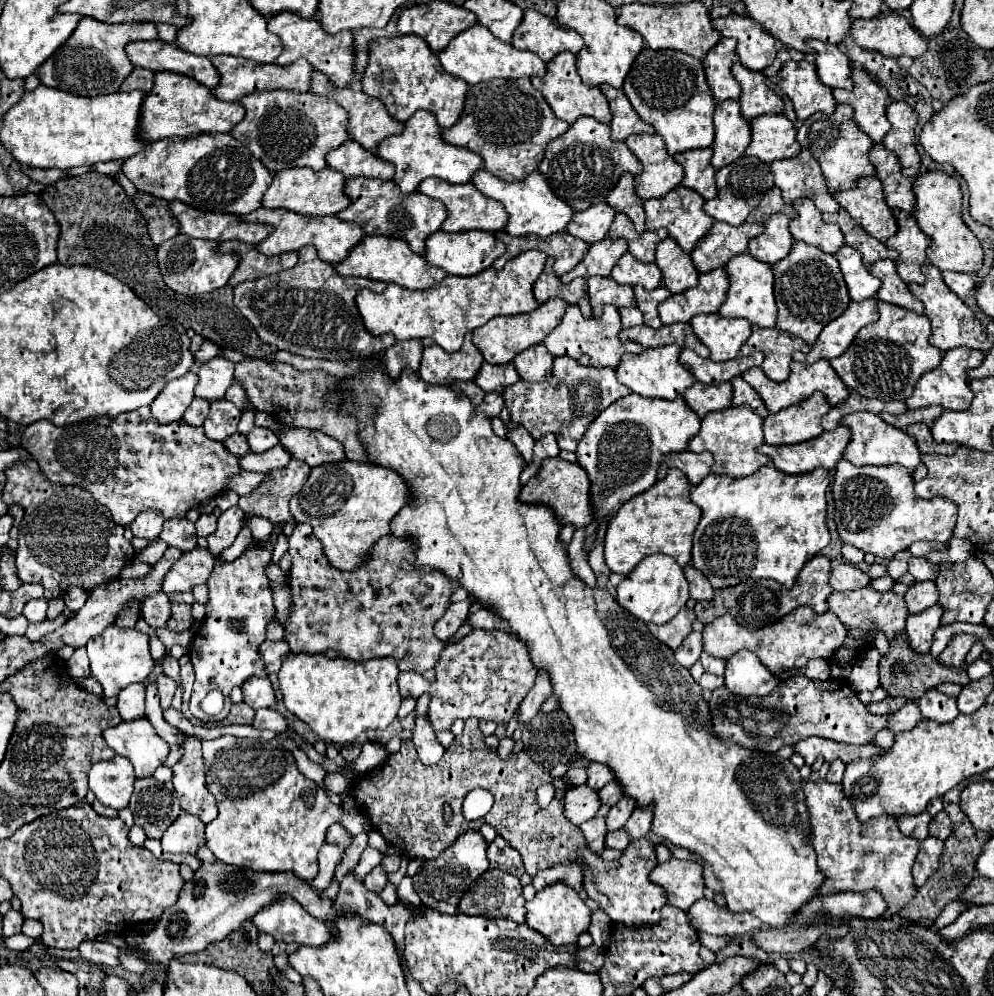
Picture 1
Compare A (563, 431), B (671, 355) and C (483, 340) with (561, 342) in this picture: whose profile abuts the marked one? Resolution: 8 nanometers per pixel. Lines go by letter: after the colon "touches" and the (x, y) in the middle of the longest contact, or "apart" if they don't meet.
A: touches (584, 365)
B: touches (628, 353)
C: touches (557, 325)

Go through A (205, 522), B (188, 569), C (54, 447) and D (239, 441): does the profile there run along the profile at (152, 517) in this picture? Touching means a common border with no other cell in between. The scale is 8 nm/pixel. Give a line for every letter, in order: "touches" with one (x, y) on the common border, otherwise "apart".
A: apart
B: apart
C: touches (147, 509)
D: apart

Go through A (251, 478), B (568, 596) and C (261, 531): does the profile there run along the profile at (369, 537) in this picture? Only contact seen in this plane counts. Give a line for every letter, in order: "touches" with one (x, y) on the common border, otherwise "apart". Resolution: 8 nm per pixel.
A: apart
B: touches (403, 480)
C: apart

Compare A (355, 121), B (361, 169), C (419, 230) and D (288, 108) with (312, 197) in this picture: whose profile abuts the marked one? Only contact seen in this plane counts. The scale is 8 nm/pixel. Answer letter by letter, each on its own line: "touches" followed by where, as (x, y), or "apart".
A: apart
B: touches (338, 171)
C: touches (348, 197)
D: touches (300, 166)

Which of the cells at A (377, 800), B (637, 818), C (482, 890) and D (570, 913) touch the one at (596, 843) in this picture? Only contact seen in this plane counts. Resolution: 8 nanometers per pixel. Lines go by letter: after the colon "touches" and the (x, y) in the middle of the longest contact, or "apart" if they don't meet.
A: touches (586, 846)
B: apart
C: apart
D: apart

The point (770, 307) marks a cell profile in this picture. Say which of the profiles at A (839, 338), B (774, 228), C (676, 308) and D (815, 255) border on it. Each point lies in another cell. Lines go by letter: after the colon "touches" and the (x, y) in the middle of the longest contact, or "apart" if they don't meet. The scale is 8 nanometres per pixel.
A: apart
B: touches (758, 259)
C: touches (727, 291)
D: touches (774, 294)

